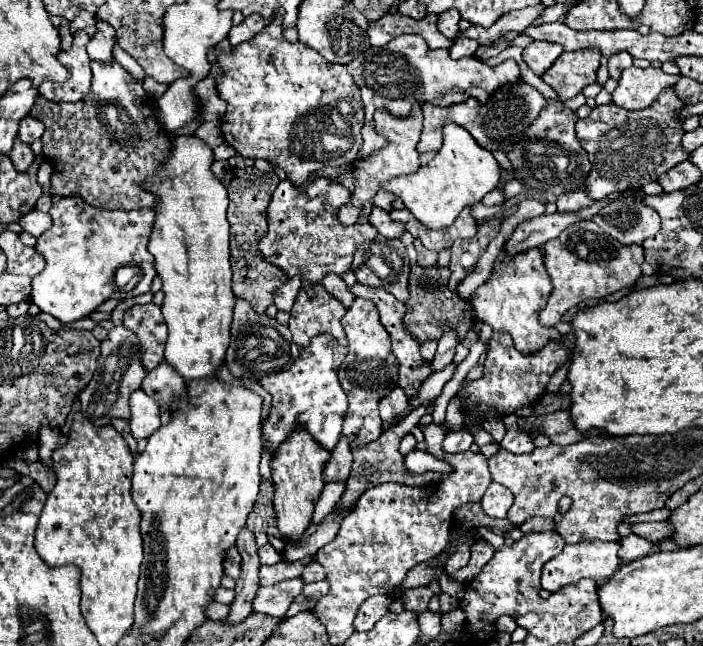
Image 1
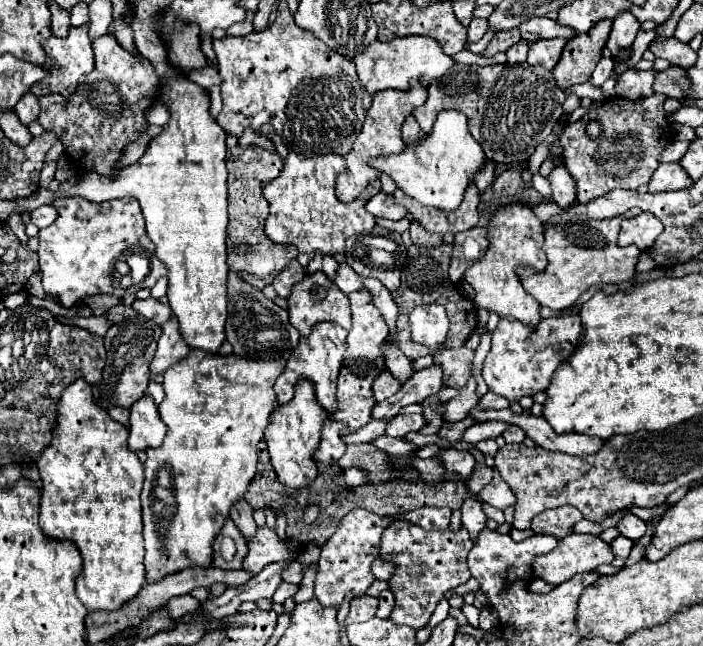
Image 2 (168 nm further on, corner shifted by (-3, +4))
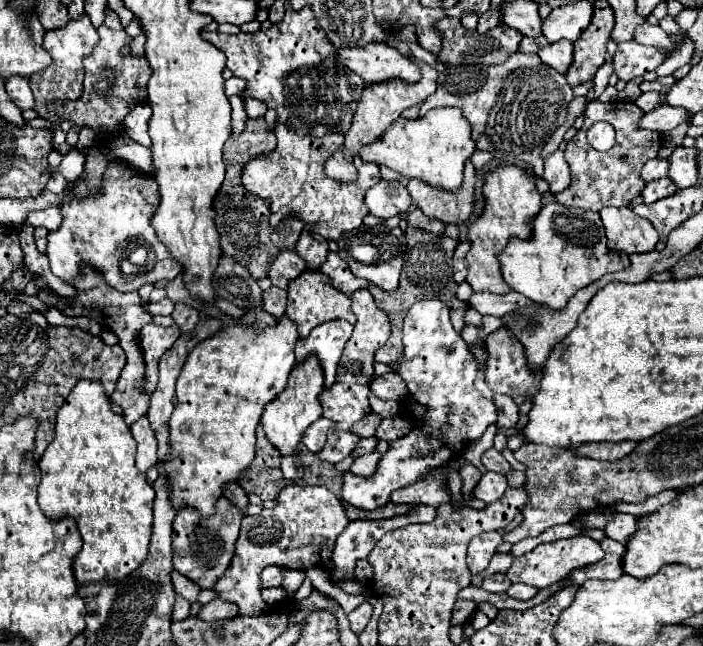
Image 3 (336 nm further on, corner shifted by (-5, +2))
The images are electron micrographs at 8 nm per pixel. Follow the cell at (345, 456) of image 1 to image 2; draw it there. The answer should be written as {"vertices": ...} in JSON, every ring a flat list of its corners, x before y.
{"vertices":[[327,421,323,425,323,435,321,435,319,449,315,451,315,461,325,463,325,465,335,465,339,457,343,457,347,445,341,439,343,437,341,429,343,425,339,421]]}

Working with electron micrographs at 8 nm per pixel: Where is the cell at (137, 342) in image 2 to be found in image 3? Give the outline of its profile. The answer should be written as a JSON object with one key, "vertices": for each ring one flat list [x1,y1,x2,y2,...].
{"vertices":[[145,325,141,329,141,349,145,355,147,375,145,375,145,391,153,393,153,387,157,387,157,363,169,347,179,339,181,331,177,331,175,325,171,327,159,327,159,325]]}

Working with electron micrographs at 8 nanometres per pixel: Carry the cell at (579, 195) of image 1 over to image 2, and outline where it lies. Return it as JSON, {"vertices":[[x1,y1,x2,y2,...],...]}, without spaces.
{"vertices":[[555,167,549,175,549,183,553,189,553,203,557,203,561,209,575,203,575,181,565,167]]}

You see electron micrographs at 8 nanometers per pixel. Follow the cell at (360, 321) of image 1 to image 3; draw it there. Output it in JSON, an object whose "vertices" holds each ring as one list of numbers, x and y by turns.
{"vertices":[[367,289,355,291,351,295,351,299,353,299,353,313,357,315,355,331,343,349,341,361,337,365,337,379,335,379,333,387,323,389,323,393,321,393,323,417,331,419,337,425,347,423,345,429,349,429,355,421,359,421,361,417,365,417,371,411,371,407,369,407,369,381,373,375,373,355,379,347,385,345,385,341,391,335,391,321,387,317,387,313,375,305,375,299]]}

